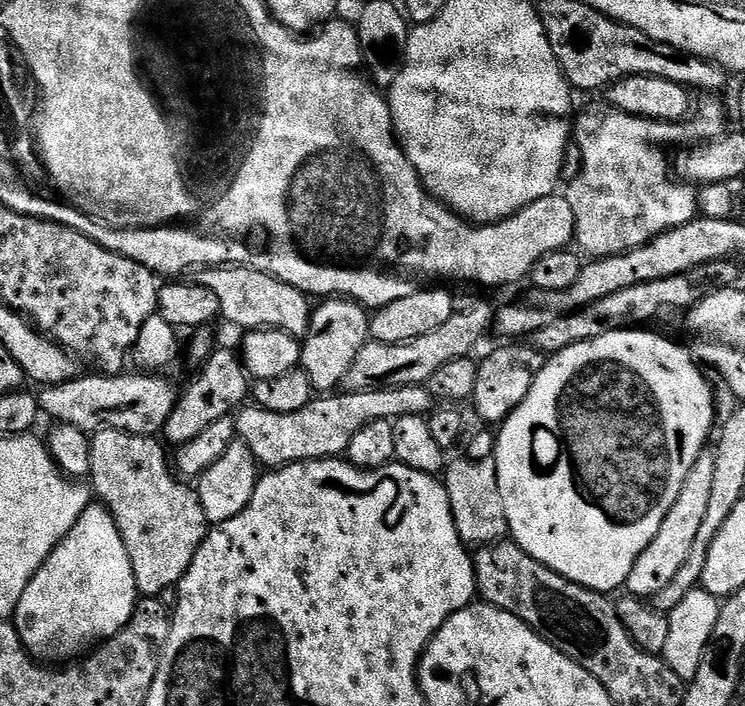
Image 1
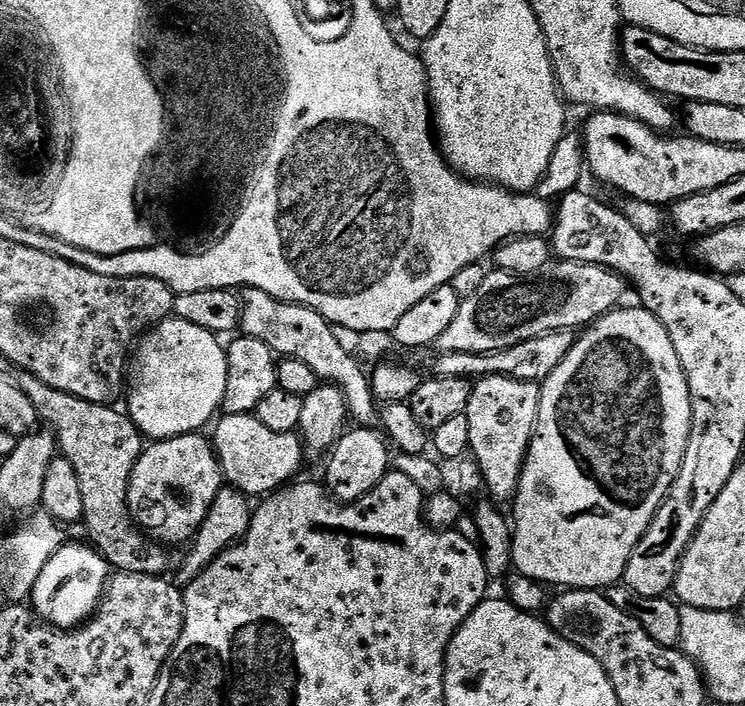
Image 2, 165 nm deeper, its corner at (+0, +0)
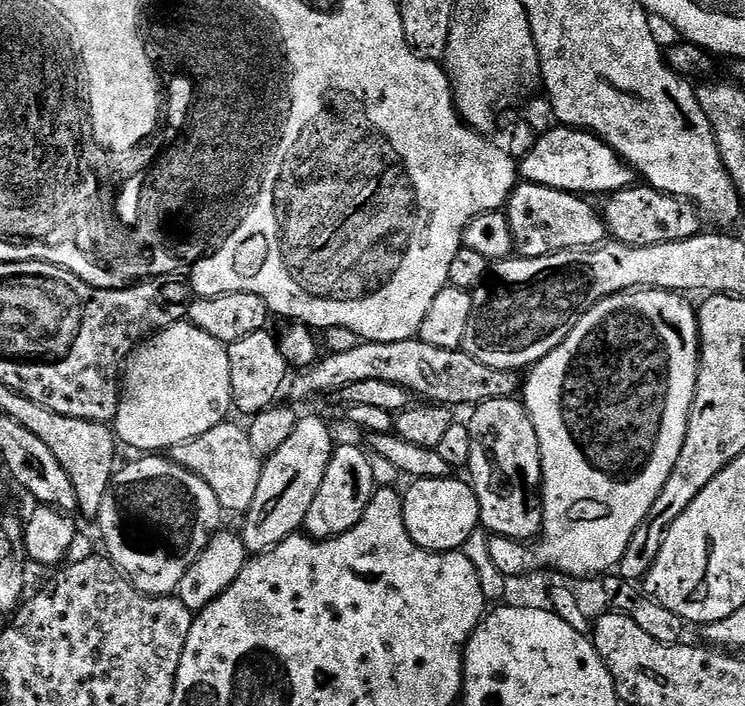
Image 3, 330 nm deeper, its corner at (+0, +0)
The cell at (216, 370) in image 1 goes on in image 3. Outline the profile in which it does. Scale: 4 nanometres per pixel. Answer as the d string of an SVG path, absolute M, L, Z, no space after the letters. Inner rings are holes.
M265 330L246 334L246 338L238 338L238 342L227 345L232 402L235 411L240 411L244 418L257 416L259 412L273 407L279 401L276 399L282 396L282 389L290 376L290 365L282 354L279 339L270 333L271 331Z

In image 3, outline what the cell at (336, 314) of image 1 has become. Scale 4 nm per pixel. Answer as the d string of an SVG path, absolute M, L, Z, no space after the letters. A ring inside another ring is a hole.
M301 415L294 434L263 461L258 490L242 516L244 546L249 554L269 552L275 544L303 529L306 510L310 510L310 502L314 502L314 494L318 494L318 486L322 486L333 447L334 432L331 427L328 429L327 422L320 416Z

